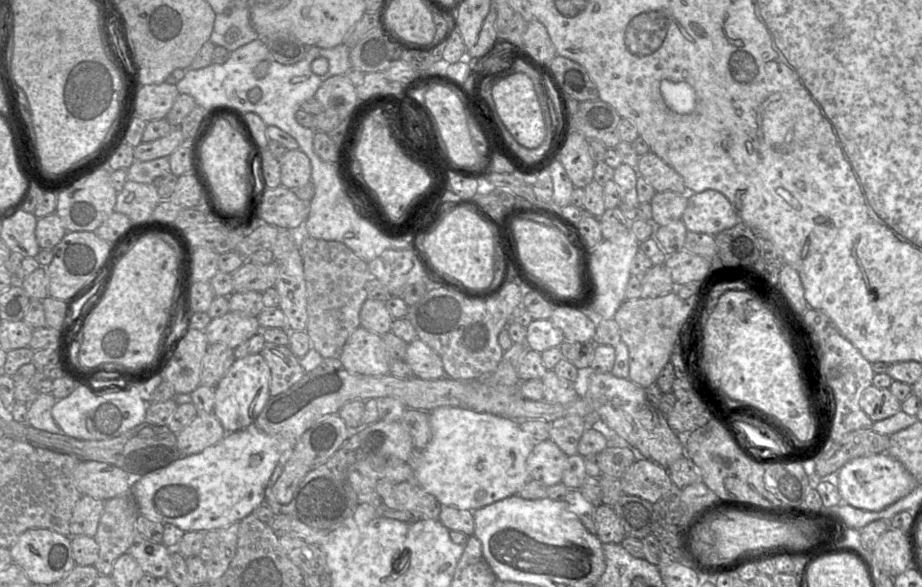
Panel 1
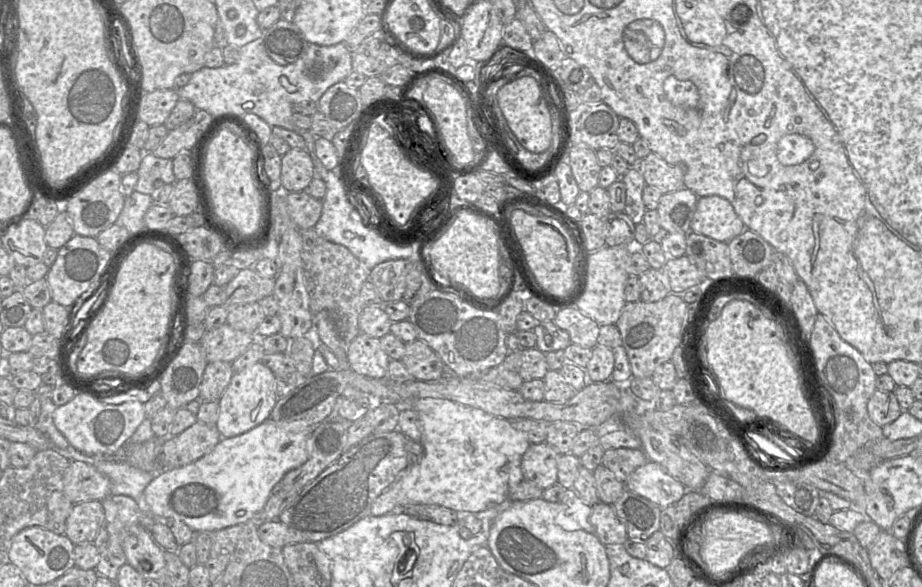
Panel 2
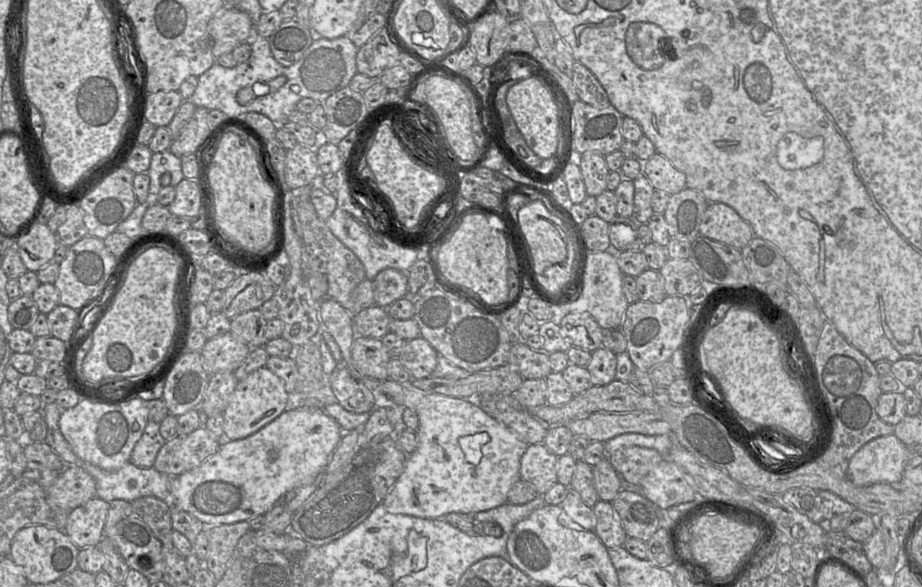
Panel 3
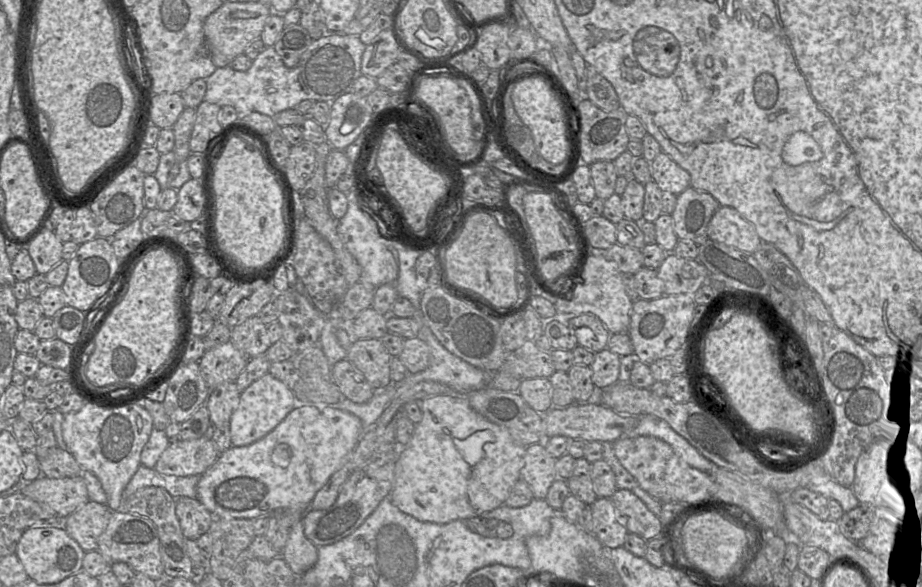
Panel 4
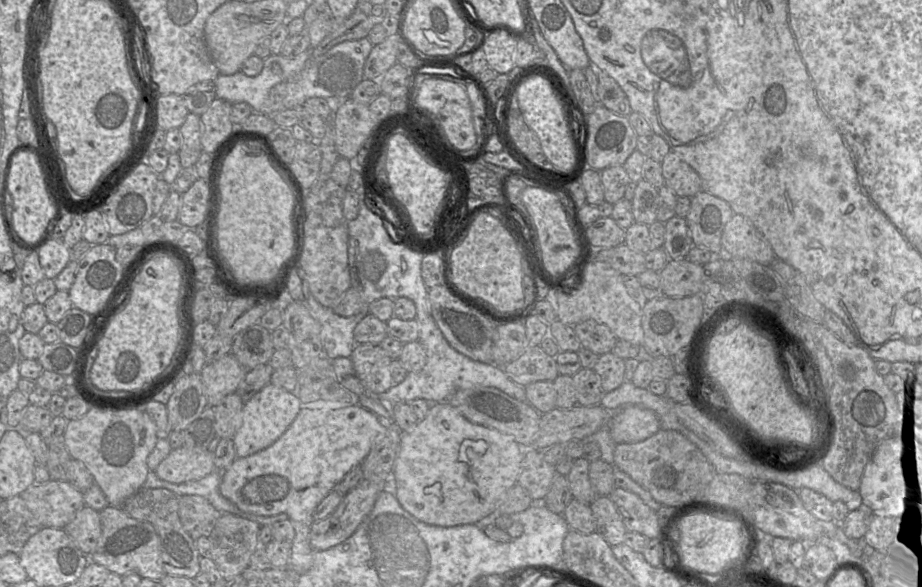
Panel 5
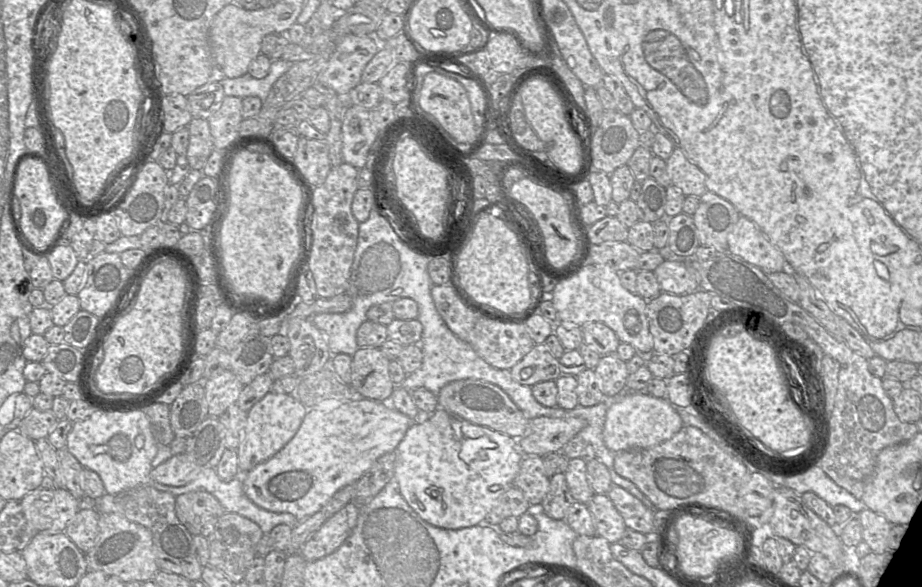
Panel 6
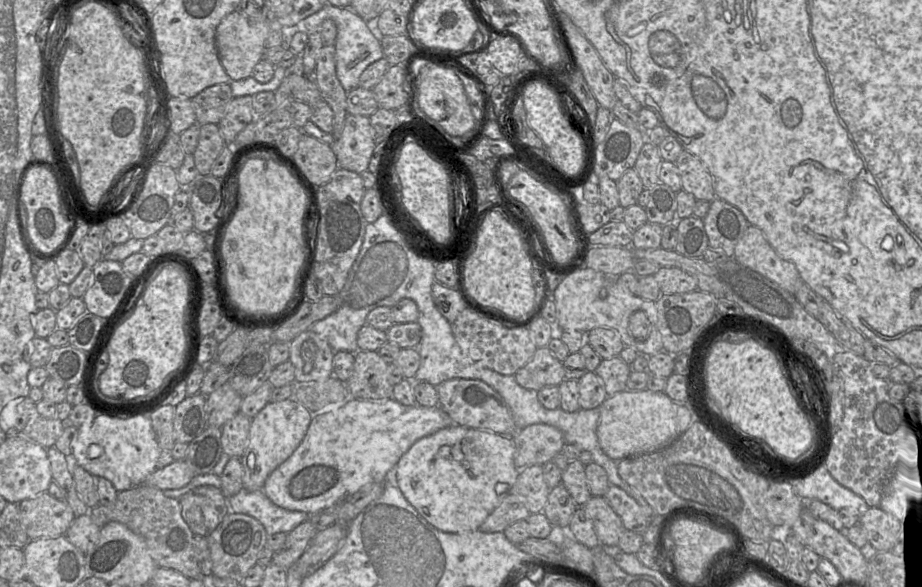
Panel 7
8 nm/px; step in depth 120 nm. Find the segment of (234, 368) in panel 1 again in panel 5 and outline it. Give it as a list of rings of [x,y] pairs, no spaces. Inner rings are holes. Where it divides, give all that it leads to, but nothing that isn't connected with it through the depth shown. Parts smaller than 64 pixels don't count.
[[[272,383],[264,386],[244,403],[242,425],[233,436],[237,457],[246,457],[272,445],[295,420],[301,410],[301,401],[294,392]]]

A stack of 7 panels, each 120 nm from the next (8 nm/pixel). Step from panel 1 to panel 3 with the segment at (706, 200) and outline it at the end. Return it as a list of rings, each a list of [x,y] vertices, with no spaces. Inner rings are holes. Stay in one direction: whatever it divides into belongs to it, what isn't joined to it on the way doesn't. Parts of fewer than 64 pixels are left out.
[[[709,203],[699,226],[699,235],[741,250],[753,237],[748,222],[724,203]]]

